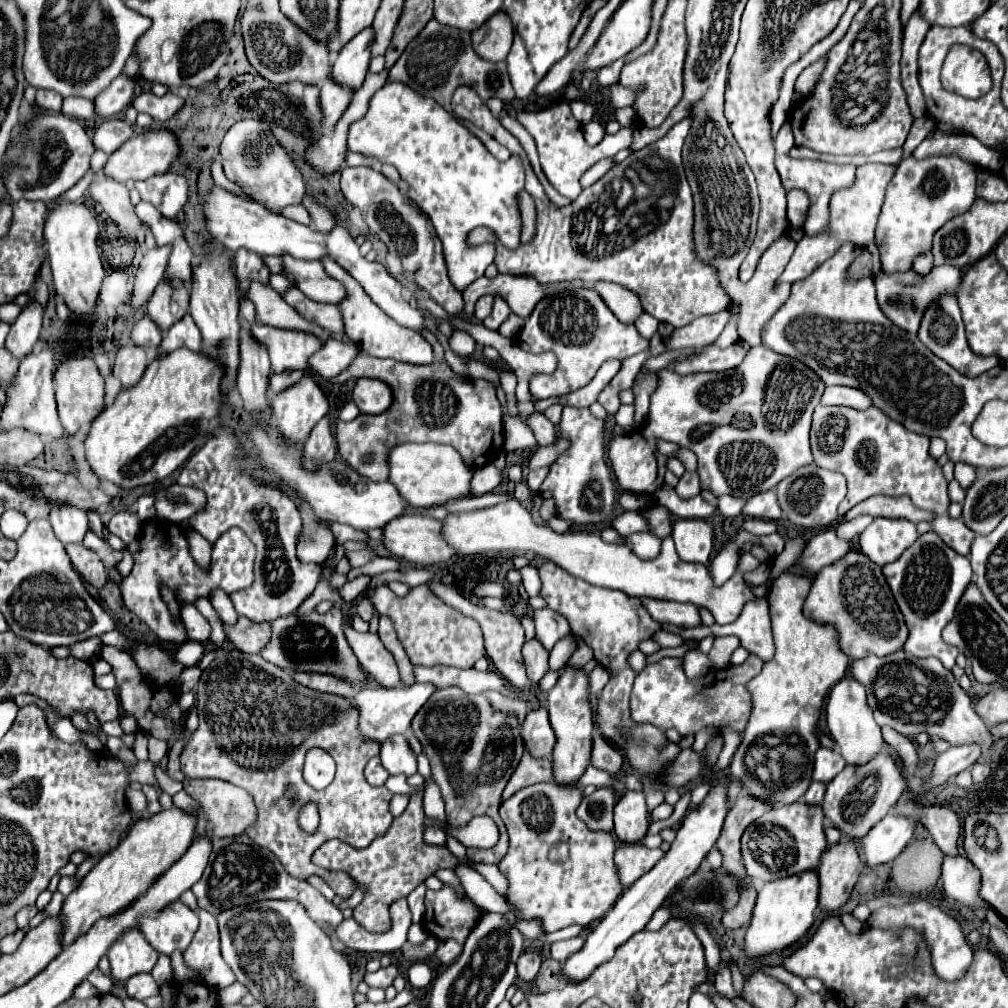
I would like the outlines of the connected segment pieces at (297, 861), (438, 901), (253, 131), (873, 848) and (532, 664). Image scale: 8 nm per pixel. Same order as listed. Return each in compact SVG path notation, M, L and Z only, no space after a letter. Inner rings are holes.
M222 651L202 671L202 677L198 683L198 729L184 743L184 749L180 755L180 767L188 779L214 777L246 789L254 797L254 803L258 809L258 817L254 825L246 829L246 835L256 845L268 847L284 863L286 871L292 877L306 879L310 875L320 875L334 889L338 897L350 899L352 893L358 889L358 883L352 881L352 877L348 877L342 871L326 871L322 867L316 867L312 863L312 853L330 839L340 839L344 843L350 843L356 849L364 849L378 835L386 833L394 819L388 809L392 793L386 787L372 787L364 779L364 767L370 757L380 753L380 743L360 741L356 721L358 721L358 713L352 707L352 701L338 695L318 693L302 687L292 679L288 671L264 661L260 655L246 655L240 651ZM322 711L332 711L330 713L332 719L328 721ZM312 747L320 747L328 751L336 761L336 777L332 785L328 785L322 791L312 789L302 777L304 757L306 757L306 751ZM308 801L316 801L320 811L320 827L318 827L318 833L314 835L304 833L296 823L296 815L300 807L304 807L304 803Z
M444 885L440 891L426 893L424 927L440 941L454 939L464 943L472 929L472 913L456 913L456 893Z
M256 119L238 121L224 137L222 147L222 167L230 181L238 183L248 195L262 203L270 211L280 211L286 205L298 205L306 193L300 171L292 165L286 149L270 133L268 125Z
M888 813L878 825L870 829L870 833L860 841L860 855L864 855L864 863L868 867L878 867L890 863L900 855L906 843L912 839L914 821L902 815Z
M526 641L524 645L524 663L528 667L528 677L532 683L538 683L548 671L548 651L536 641Z

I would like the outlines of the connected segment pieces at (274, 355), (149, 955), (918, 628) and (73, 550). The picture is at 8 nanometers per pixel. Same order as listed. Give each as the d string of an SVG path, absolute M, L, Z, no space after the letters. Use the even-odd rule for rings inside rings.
M254 323L250 327L250 335L260 345L266 345L274 373L282 373L288 369L308 369L308 357L322 347L322 339L310 333L282 331L268 325Z
M126 929L124 937L114 941L106 955L116 983L122 983L136 973L150 973L158 961L158 953L150 949L150 943L142 937L140 929Z
M930 531L918 537L918 541L912 547L908 547L898 561L884 565L882 571L910 631L908 641L904 643L904 651L910 653L910 657L918 659L938 657L946 669L952 669L958 649L944 643L940 631L954 617L956 603L962 597L968 583L972 581L968 557L958 555L936 533Z
M82 543L78 545L66 545L66 553L72 561L72 565L76 567L76 571L98 591L106 585L108 575L106 575L106 567L104 563L98 559L98 555L90 549L86 549Z

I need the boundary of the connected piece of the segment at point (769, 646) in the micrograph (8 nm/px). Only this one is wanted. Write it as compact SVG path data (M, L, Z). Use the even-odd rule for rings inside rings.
M756 599L744 605L740 617L732 625L712 625L708 627L710 635L736 635L742 647L760 657L764 663L774 657L774 641L772 641L772 625L770 625L770 609L768 601Z

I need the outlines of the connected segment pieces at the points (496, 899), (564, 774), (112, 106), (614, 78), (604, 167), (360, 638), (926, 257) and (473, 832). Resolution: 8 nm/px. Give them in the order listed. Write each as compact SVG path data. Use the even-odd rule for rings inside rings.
M456 867L454 873L460 877L466 895L474 899L474 903L486 911L496 911L496 913L512 913L508 907L508 901L504 895L500 895L478 871L468 869L468 867Z
M564 669L556 687L550 691L548 697L548 711L550 723L556 735L554 745L554 781L558 785L576 785L586 767L590 765L592 753L592 733L594 733L594 715L588 699L588 677L580 669Z
M120 75L116 77L96 99L94 99L94 109L96 109L96 115L98 117L104 117L104 119L110 119L110 117L116 117L120 115L120 111L124 111L132 97L134 97L134 79L126 77L126 75Z
M614 61L612 65L604 67L598 71L598 85L600 87L612 87L614 83L618 83L618 75L620 75L620 69L622 69L624 61Z
M602 159L598 165L594 165L594 167L590 167L584 175L582 175L582 187L590 187L590 185L594 185L610 167L612 167L614 163L612 163L612 159Z
M344 623L344 635L362 667L378 681L380 687L394 689L400 685L398 665L376 633L358 633L348 623Z
M924 253L924 255L920 255L920 257L914 261L914 271L916 271L918 275L930 273L932 267L934 267L934 265L932 265L932 253Z
M474 817L468 821L468 825L448 831L458 839L464 847L476 847L476 849L490 849L498 843L498 827L494 819L490 817Z

